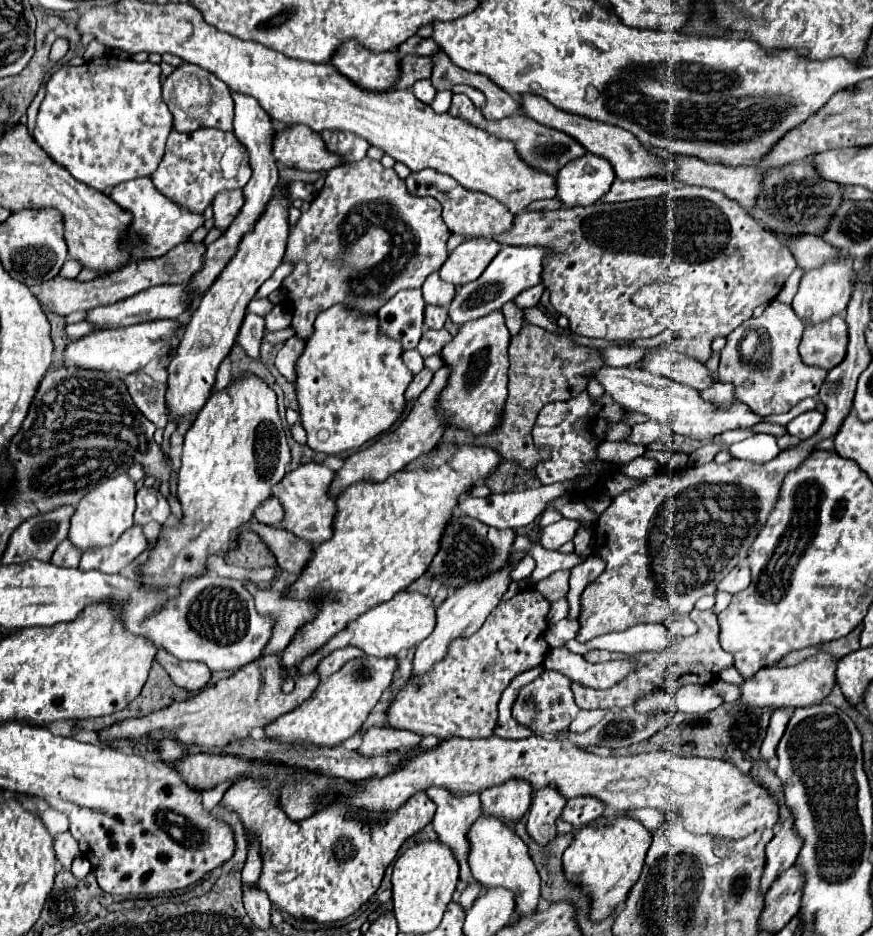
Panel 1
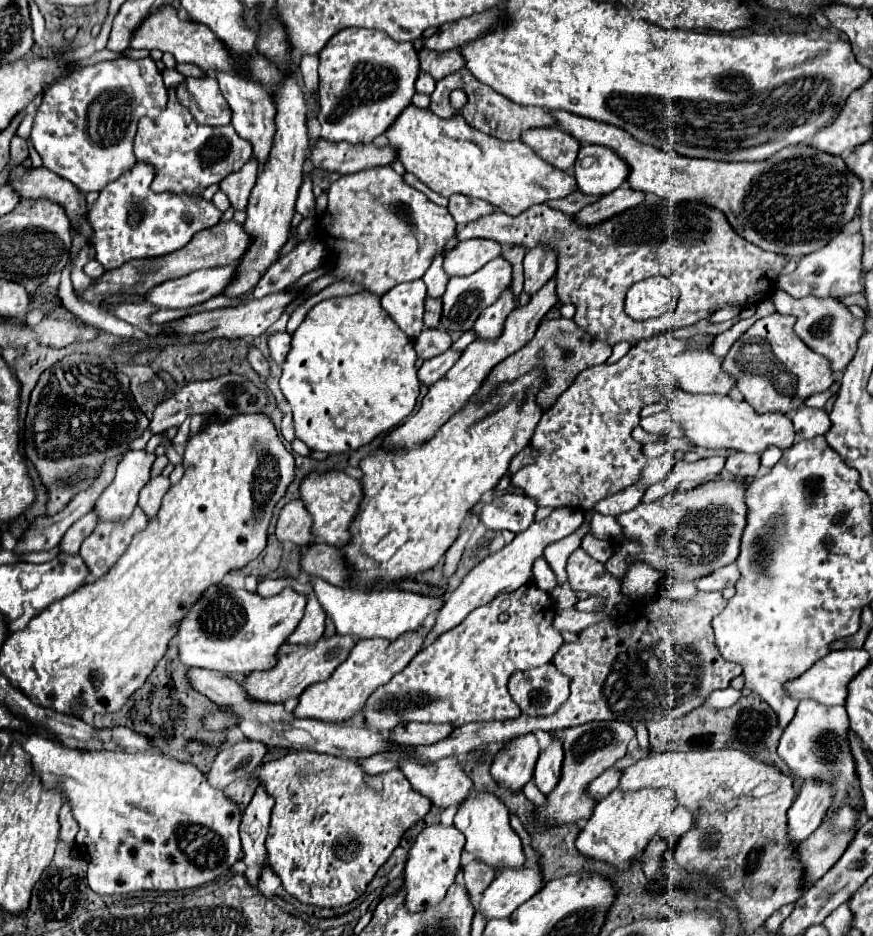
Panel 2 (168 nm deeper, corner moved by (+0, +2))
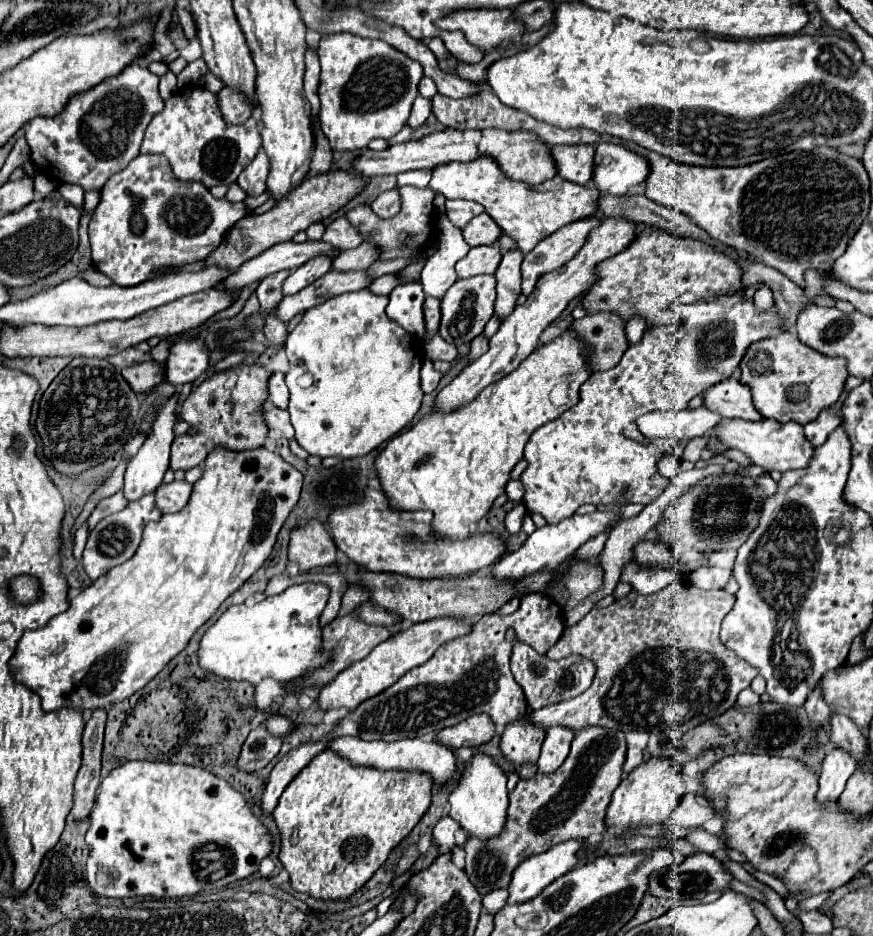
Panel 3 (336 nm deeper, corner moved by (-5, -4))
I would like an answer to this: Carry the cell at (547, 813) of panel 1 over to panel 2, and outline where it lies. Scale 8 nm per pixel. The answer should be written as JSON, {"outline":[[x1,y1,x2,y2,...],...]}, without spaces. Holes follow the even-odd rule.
{"outline":[[554,738,554,742,546,750,540,752,540,758,538,758,536,770,534,770,534,782,544,796,548,796,560,782,562,764,564,764,562,742,558,738]]}

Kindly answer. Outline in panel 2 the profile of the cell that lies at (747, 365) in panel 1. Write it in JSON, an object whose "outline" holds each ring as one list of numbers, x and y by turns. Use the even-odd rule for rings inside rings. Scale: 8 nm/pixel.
{"outline":[[770,314,756,320,728,350,722,370,736,380,736,388,744,400,760,414,796,410,810,394,824,392,834,384,834,372,828,360,812,352,794,332,794,316]]}

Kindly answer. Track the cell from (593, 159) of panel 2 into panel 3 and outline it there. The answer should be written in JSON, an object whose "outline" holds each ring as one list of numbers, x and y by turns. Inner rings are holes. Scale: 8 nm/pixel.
{"outline":[[599,142,595,154,593,182,599,190,613,196,623,196,629,188,643,184,649,176,645,156,615,142]]}

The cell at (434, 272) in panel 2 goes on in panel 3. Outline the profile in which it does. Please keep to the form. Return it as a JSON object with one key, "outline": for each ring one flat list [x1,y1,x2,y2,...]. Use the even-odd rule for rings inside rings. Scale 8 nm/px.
{"outline":[[439,216,435,226,439,232,439,250,425,262,419,282,427,296,441,300,457,280,455,264,469,252,469,244,465,244,461,230,453,228,445,216]]}

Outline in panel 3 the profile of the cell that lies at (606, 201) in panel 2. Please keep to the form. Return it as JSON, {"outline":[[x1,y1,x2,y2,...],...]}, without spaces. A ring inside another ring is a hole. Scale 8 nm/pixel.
{"outline":[[587,218,567,224,549,238,541,240,529,254,525,254,525,260,521,264,521,294,529,296,543,274,553,272,561,268,567,260,571,260,585,242,585,236,597,226,597,222,597,218]]}

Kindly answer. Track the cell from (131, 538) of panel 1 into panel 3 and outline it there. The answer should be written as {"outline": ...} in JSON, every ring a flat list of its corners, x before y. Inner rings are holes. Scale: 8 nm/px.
{"outline":[[155,492,135,500,135,502,129,502,127,508,123,508,121,512,117,514,111,514,111,516,105,516,91,532,89,532,89,540,87,540,87,546,83,550,83,568,87,572,87,576,91,580,97,580,99,576,107,574,111,568,123,564,125,560,129,560,139,542,141,542,141,534,143,534,143,528,145,524,155,518]]}

